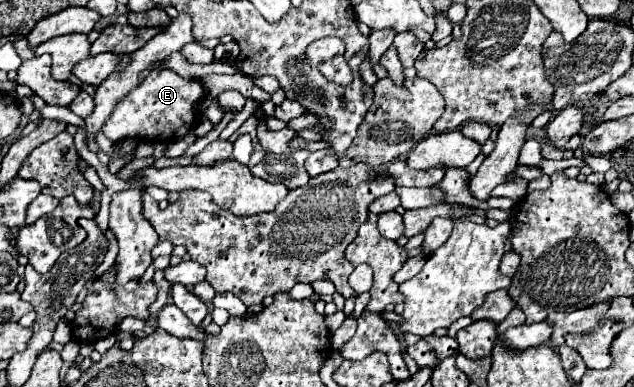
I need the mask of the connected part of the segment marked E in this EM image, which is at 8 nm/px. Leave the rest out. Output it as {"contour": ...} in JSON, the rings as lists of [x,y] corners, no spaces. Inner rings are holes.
{"contour":[[[152,70],[140,86],[128,92],[122,102],[114,108],[110,120],[104,124],[102,132],[112,142],[122,138],[144,138],[144,140],[160,140],[174,142],[174,138],[186,136],[194,122],[198,120],[198,102],[204,98],[204,86],[200,80],[186,80],[172,70]]]}

